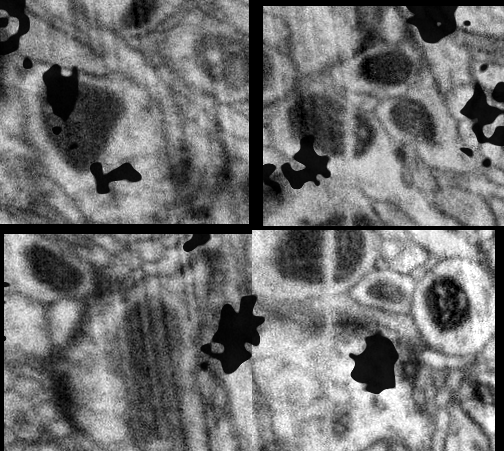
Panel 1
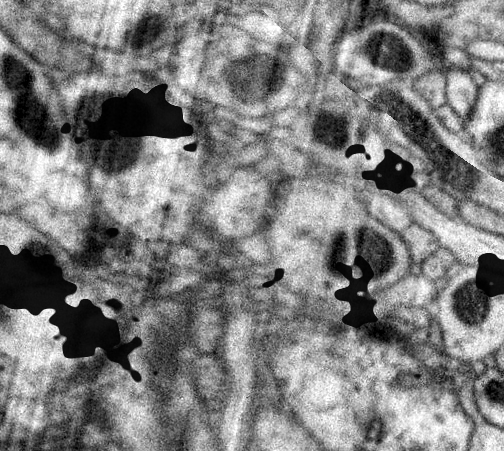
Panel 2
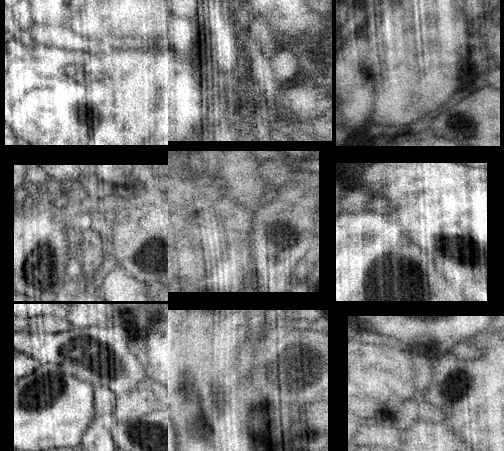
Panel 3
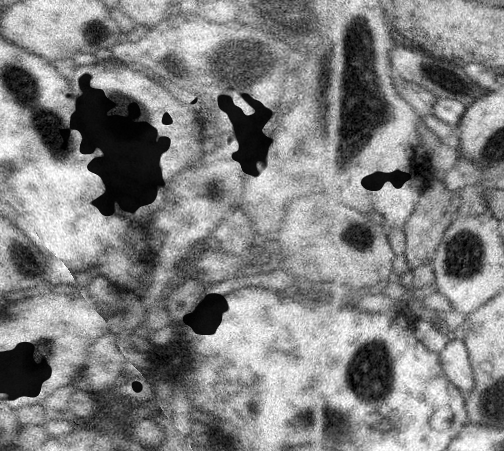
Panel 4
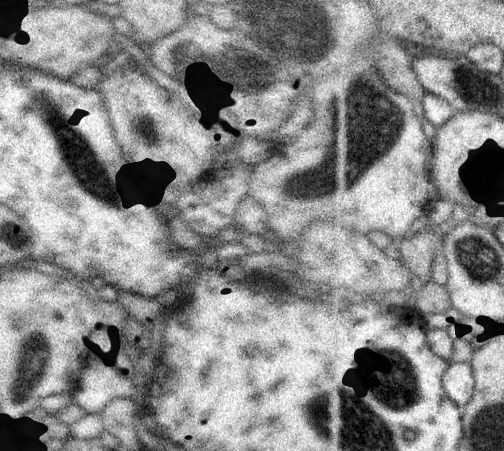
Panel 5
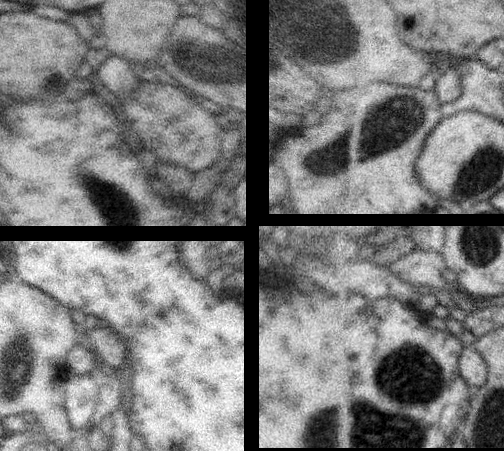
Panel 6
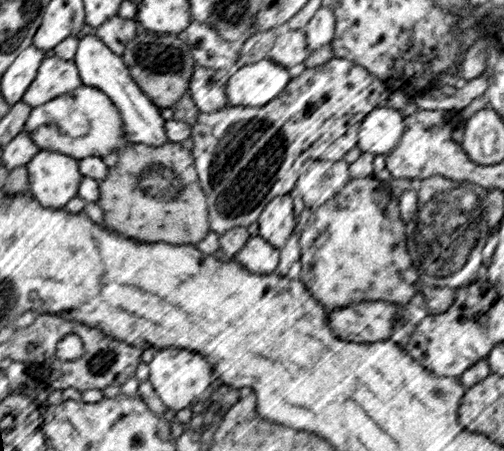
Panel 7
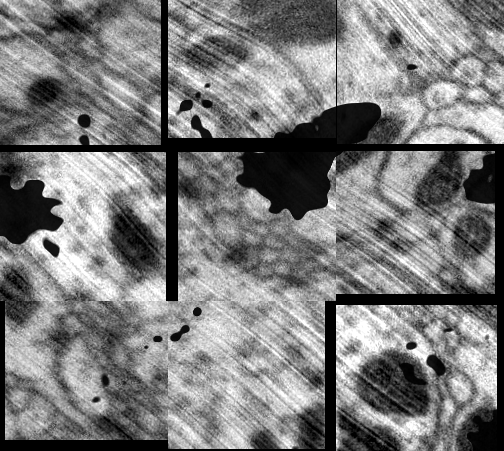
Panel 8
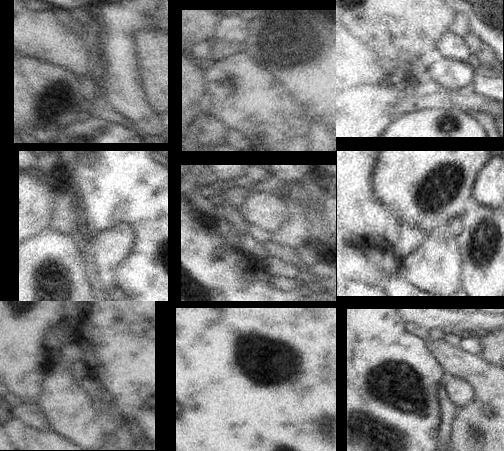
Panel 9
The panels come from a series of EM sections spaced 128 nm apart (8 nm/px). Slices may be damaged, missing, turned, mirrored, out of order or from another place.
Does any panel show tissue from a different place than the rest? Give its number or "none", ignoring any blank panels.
7

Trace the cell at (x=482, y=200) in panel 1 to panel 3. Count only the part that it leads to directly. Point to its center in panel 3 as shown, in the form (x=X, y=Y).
(x=48, y=324)

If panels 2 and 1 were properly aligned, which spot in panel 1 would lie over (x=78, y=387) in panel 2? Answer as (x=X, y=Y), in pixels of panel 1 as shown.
(x=69, y=387)

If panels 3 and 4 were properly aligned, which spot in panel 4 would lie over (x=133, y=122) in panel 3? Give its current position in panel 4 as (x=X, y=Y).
(x=324, y=352)

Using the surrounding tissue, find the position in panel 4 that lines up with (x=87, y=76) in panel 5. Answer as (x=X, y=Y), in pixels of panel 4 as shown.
(x=75, y=71)

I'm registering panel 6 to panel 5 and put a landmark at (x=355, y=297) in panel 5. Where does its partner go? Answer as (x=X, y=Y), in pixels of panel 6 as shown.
(x=360, y=297)

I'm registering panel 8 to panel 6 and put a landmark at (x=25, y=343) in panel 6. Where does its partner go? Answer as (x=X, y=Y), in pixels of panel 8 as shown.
(x=23, y=311)

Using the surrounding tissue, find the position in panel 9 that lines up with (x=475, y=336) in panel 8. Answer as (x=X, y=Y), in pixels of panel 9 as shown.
(x=480, y=350)

